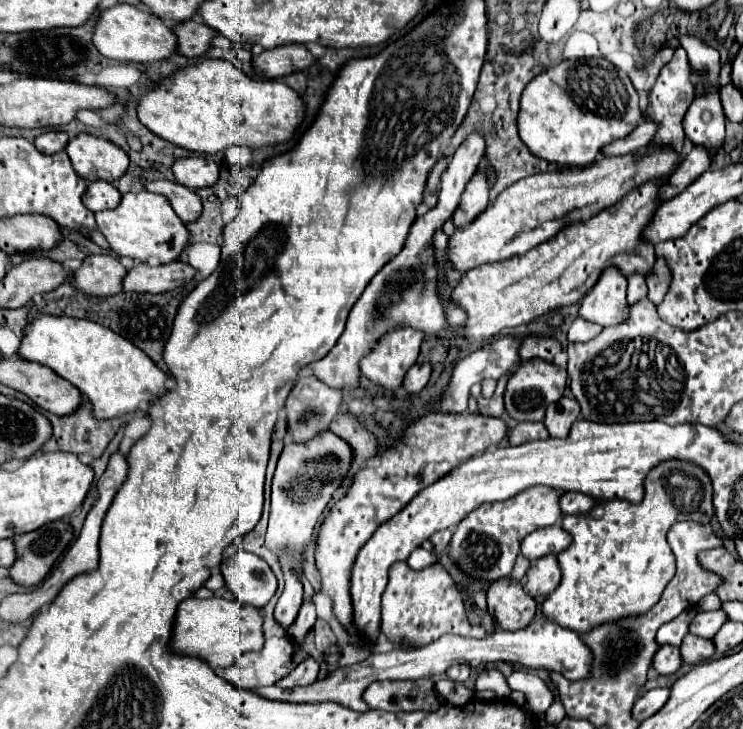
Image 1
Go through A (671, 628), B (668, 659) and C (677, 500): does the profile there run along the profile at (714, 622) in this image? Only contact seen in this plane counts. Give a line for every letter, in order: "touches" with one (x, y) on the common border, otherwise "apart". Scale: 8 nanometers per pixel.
A: touches (691, 622)
B: apart
C: apart

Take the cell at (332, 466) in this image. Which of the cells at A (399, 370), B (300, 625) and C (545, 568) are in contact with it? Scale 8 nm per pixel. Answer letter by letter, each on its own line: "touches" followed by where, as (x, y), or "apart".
A: apart
B: touches (295, 618)
C: apart

